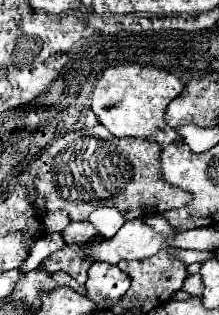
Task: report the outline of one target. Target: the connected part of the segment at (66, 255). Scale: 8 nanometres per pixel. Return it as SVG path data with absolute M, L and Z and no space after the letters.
M87 240L81 244L65 244L61 250L47 256L39 268L45 270L47 274L63 270L69 276L73 276L81 286L85 286L87 270L95 262L95 260L87 260L87 256L83 256L83 248L87 248L87 244L95 244L95 240Z

